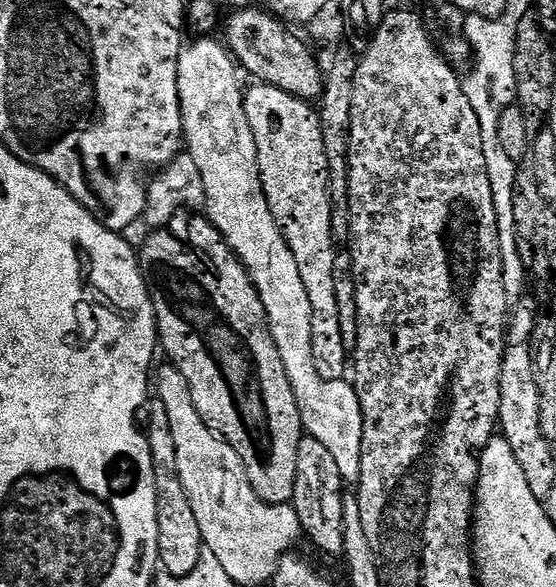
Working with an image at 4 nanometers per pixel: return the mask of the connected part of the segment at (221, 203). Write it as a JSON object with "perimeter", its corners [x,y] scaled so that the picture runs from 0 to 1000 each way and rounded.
{"perimeter":[[[385,66],[349,68],[356,70],[345,72],[344,77],[340,72],[320,95],[320,169],[327,191],[331,247],[338,264],[353,278],[353,284],[360,284],[360,305],[367,305],[369,368],[396,394],[414,426],[428,438],[430,448],[442,457],[442,467],[464,497],[464,508],[478,532],[478,555],[484,557],[489,578],[496,584],[496,598],[504,598],[504,612],[511,618],[518,652],[525,652],[525,666],[532,673],[545,733],[556,743],[576,748],[576,755],[583,755],[583,763],[597,773],[597,782],[604,782],[604,796],[612,796],[617,821],[640,823],[647,816],[651,743],[655,741],[647,680],[640,673],[635,654],[621,647],[576,646],[565,624],[561,516],[554,516],[554,496],[547,496],[547,475],[540,475],[540,458],[532,455],[532,441],[525,441],[525,428],[489,373],[482,339],[471,324],[471,307],[464,296],[460,237],[453,230],[453,216],[446,216],[446,203],[439,189],[437,147],[428,147],[430,112],[397,68],[392,68],[394,72],[378,70]]]}

